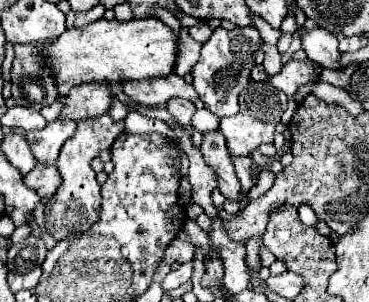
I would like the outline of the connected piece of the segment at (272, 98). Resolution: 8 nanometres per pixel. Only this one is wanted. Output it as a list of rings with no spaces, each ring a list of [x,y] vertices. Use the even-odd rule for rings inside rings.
[[[251,81],[243,93],[239,93],[239,113],[233,117],[223,117],[219,121],[219,131],[227,139],[227,149],[231,155],[249,155],[261,143],[273,143],[273,129],[281,121],[283,111],[287,109],[287,95],[275,89],[269,81],[255,83]]]

